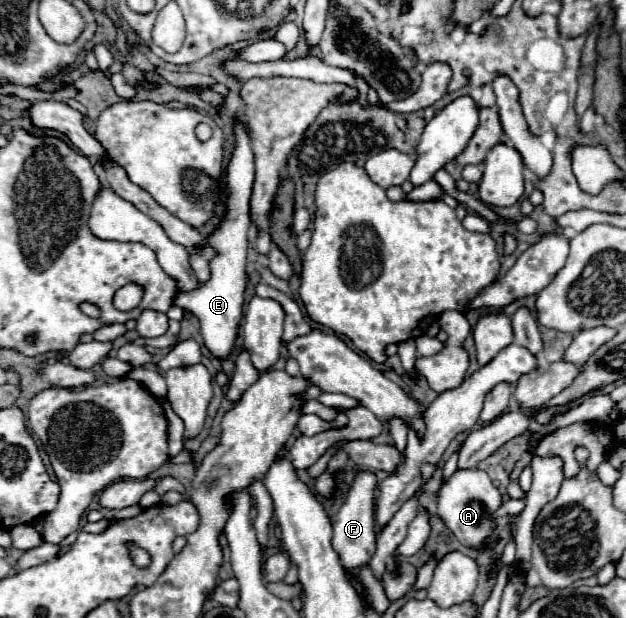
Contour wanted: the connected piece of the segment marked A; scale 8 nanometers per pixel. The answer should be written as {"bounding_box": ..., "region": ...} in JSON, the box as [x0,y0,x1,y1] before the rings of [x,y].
{"bounding_box":[437,469,501,547],"region":[[[457,469],[447,481],[441,483],[437,493],[437,515],[445,521],[447,529],[467,547],[481,547],[489,537],[493,519],[491,513],[501,505],[501,493],[481,469]]]}

